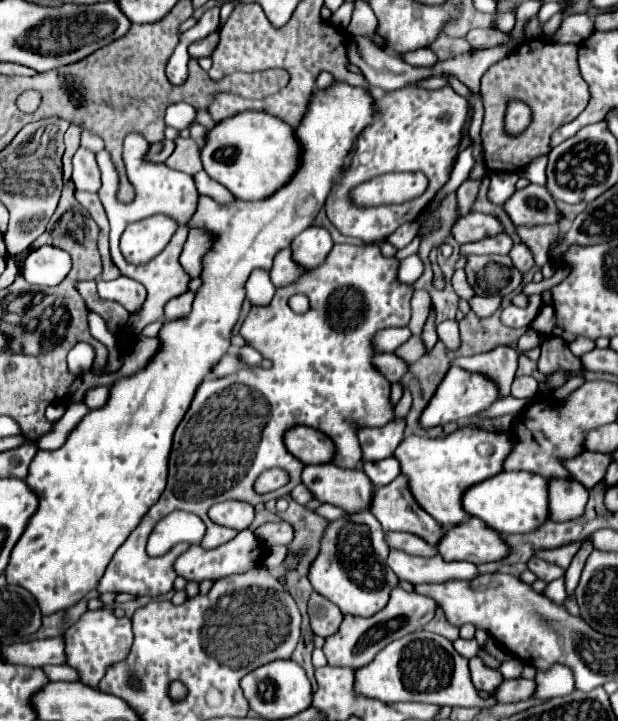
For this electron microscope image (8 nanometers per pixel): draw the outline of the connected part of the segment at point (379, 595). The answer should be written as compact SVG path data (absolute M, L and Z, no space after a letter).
M372 513L332 521L322 539L320 555L310 567L308 579L314 591L338 605L344 615L372 617L388 605L390 591L400 585L400 579L388 567L388 551L382 525Z

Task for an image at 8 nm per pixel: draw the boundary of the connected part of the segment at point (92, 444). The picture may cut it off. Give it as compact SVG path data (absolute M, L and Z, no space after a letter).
M334 83L330 89L326 91L316 91L314 97L312 97L312 103L310 103L310 109L306 113L306 121L302 121L302 125L296 127L296 135L298 135L298 141L302 141L302 169L296 173L296 177L292 177L292 181L286 185L286 189L280 189L280 193L274 193L268 201L254 201L254 203L246 203L246 201L240 201L236 199L234 203L230 205L220 205L216 201L212 201L210 197L200 197L200 203L198 203L198 211L194 213L194 217L190 219L190 227L204 227L204 229L210 229L212 233L216 233L216 241L214 241L214 247L212 247L212 253L206 253L204 255L204 273L202 273L202 287L196 291L196 299L194 299L194 307L192 307L192 313L184 319L176 319L176 321L168 321L162 331L160 331L160 353L150 361L150 365L144 367L144 371L132 375L132 377L126 377L126 379L120 379L116 381L116 385L110 387L110 399L108 399L108 405L104 405L102 409L98 411L90 411L82 421L80 425L68 435L66 443L56 449L56 451L40 451L36 453L36 457L32 459L30 463L30 471L28 471L28 477L26 481L32 485L32 489L40 489L40 509L36 511L36 517L32 517L32 521L28 521L28 529L24 531L24 537L20 537L20 541L16 543L14 551L12 551L12 557L10 557L10 563L4 571L6 575L6 581L10 585L20 585L24 589L28 589L40 609L42 609L42 615L54 615L58 611L64 611L64 609L70 609L74 607L84 595L88 595L100 581L100 577L104 575L104 569L106 565L110 563L112 555L118 551L118 547L128 539L128 535L138 527L140 519L148 513L148 509L158 501L158 497L162 495L164 487L166 487L166 475L168 475L168 455L170 455L170 445L172 445L172 435L178 427L178 423L182 421L184 413L188 411L190 407L190 401L194 397L194 391L196 387L200 385L200 381L210 373L212 365L218 363L224 353L228 351L230 347L230 331L240 315L240 307L242 307L242 301L244 301L244 281L248 279L248 275L254 271L254 269L270 269L272 267L272 259L276 255L276 251L284 249L284 247L290 247L292 239L302 233L308 225L312 225L312 221L316 219L318 211L324 207L326 203L326 197L334 185L334 175L342 169L344 165L344 159L346 155L352 151L354 143L356 143L356 137L358 133L374 119L374 109L372 109L372 93L370 91L364 91L364 89L356 89L356 87L350 87L350 85L344 85L344 83Z

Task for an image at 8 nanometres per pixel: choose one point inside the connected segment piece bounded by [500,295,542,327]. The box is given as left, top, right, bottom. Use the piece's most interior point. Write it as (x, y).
(513, 316)

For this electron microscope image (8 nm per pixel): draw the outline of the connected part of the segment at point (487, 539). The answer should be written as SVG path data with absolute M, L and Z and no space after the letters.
M472 517L464 525L446 531L438 553L446 561L468 561L474 565L498 563L512 553L506 539L490 529L482 519Z

